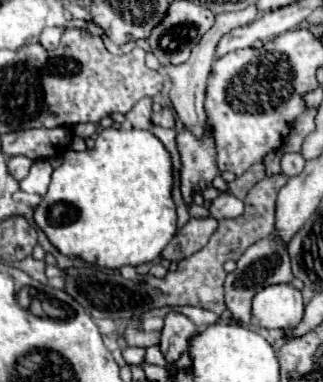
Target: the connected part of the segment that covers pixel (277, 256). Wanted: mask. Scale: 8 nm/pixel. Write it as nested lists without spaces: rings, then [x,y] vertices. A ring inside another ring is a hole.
[[[272,231],[270,235],[258,239],[254,245],[250,245],[236,263],[238,263],[238,269],[228,273],[226,281],[224,281],[226,307],[232,311],[234,319],[238,319],[242,323],[250,323],[252,321],[250,301],[256,295],[256,289],[272,285],[272,283],[290,283],[294,279],[290,255],[288,255],[288,243],[284,243],[280,239],[280,235],[276,231]]]

